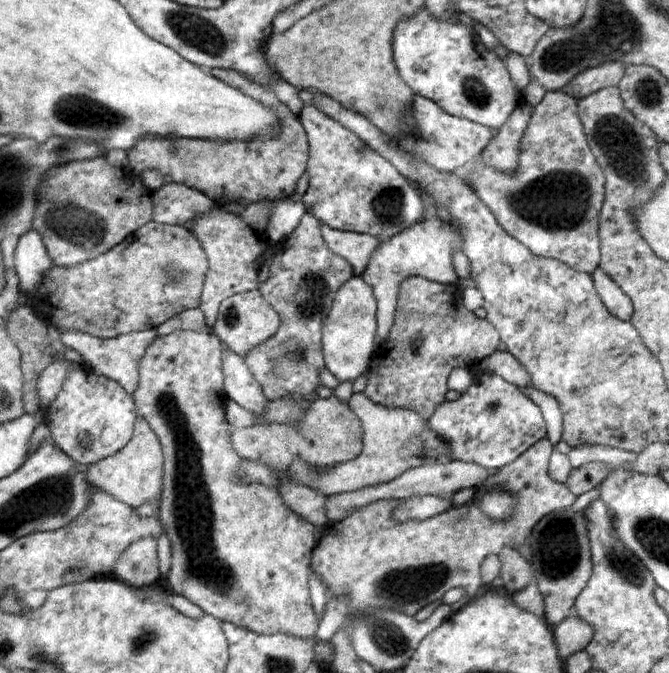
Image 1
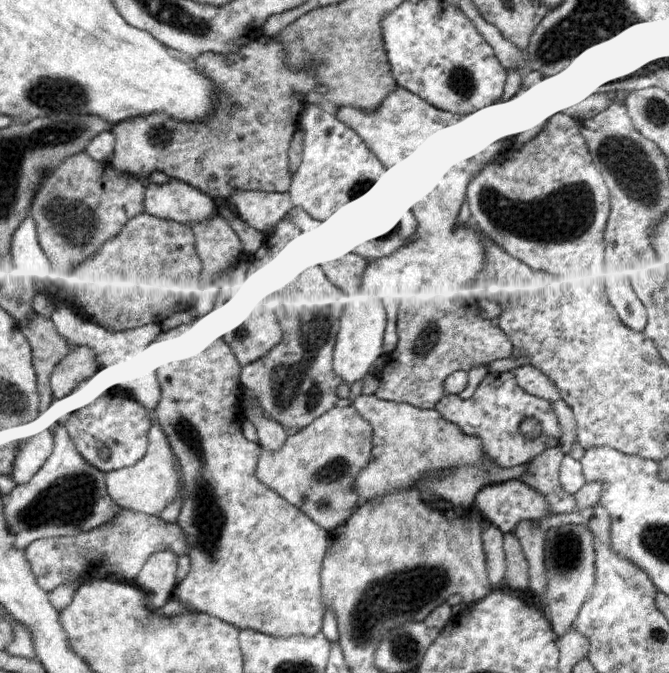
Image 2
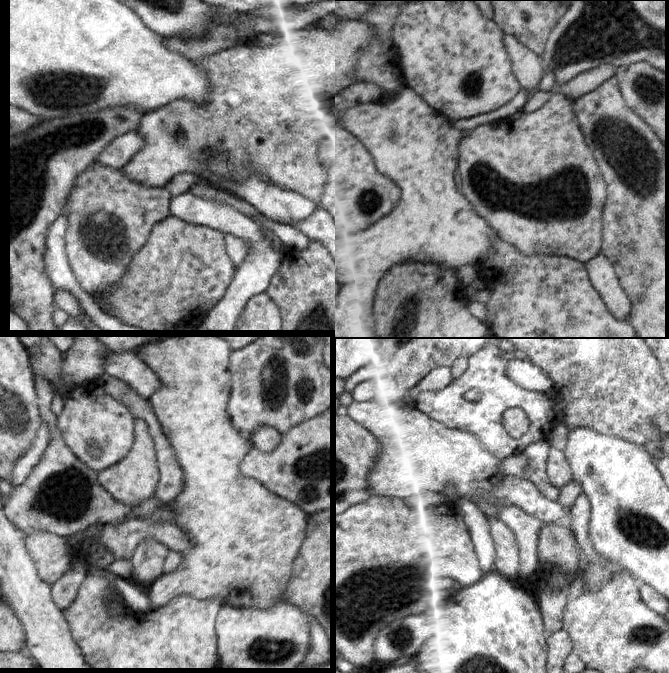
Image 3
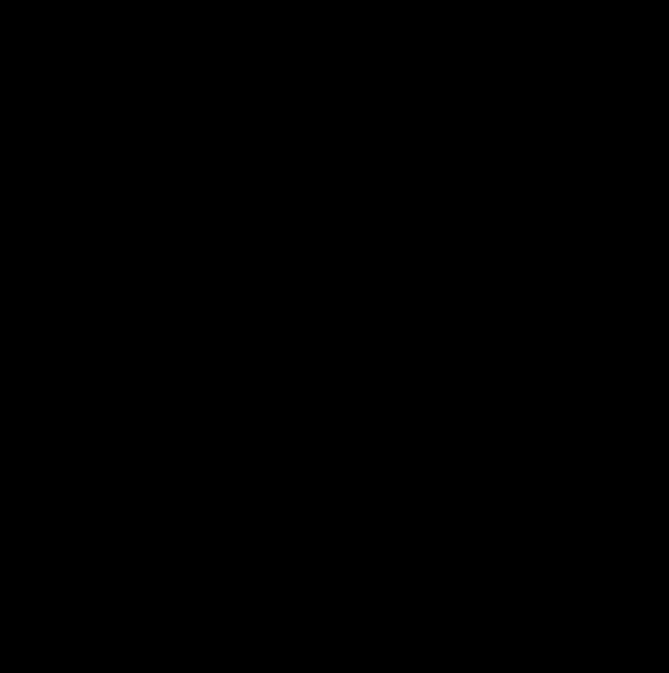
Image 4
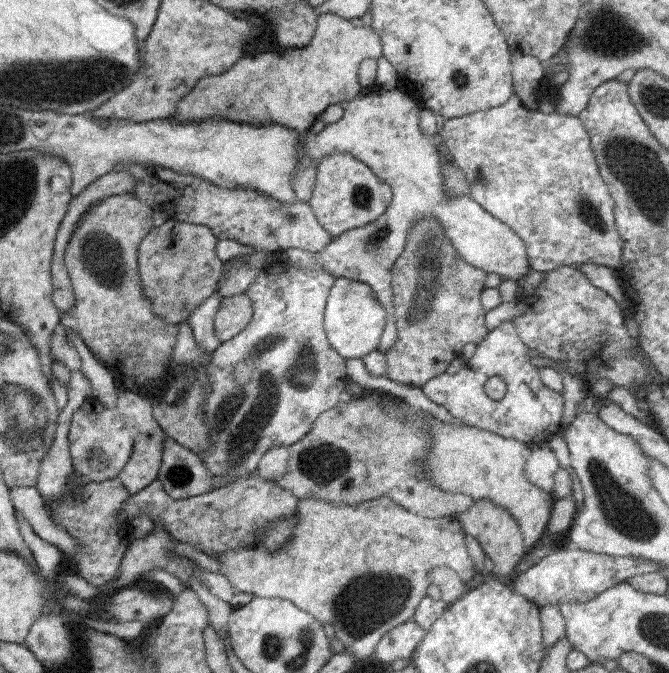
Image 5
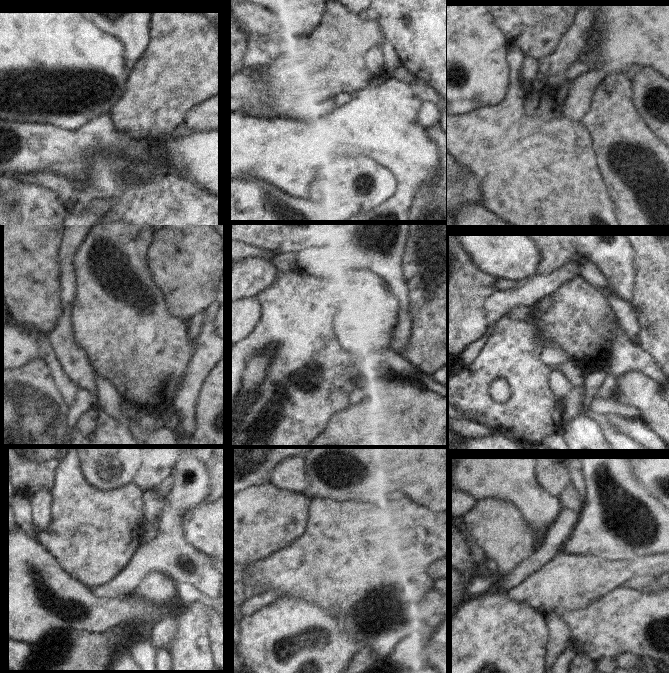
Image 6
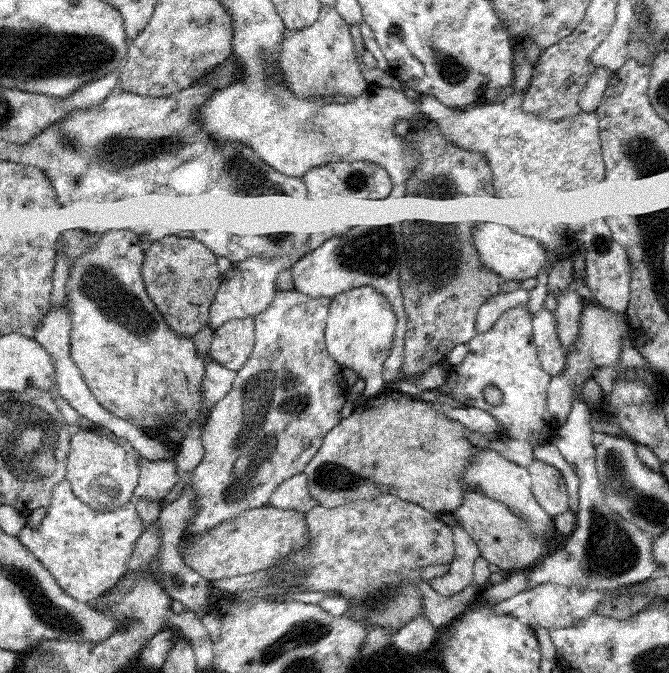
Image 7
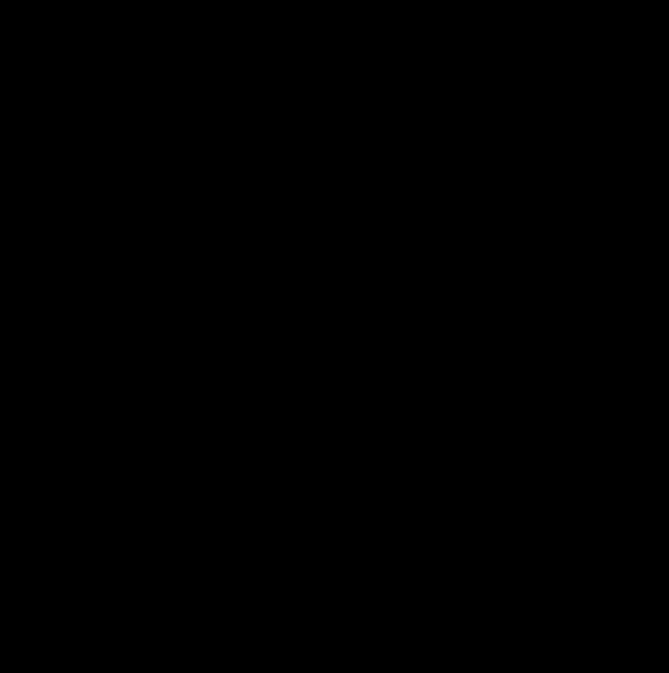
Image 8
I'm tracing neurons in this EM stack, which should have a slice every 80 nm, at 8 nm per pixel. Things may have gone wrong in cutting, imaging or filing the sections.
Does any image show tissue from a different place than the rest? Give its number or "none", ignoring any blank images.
none

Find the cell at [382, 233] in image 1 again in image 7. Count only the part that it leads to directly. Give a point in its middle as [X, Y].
[333, 187]

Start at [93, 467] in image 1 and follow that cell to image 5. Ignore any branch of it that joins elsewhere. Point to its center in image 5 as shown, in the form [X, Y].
[143, 469]

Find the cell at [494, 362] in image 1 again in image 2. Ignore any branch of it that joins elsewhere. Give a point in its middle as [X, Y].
[534, 381]

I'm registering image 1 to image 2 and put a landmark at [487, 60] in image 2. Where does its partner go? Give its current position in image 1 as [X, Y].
[495, 64]

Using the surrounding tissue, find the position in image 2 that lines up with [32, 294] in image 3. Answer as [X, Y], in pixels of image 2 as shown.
[22, 286]

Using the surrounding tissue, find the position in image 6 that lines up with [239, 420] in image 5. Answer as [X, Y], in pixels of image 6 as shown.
[248, 421]

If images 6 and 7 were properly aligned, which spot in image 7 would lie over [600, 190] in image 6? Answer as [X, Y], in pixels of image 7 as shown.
[599, 175]

